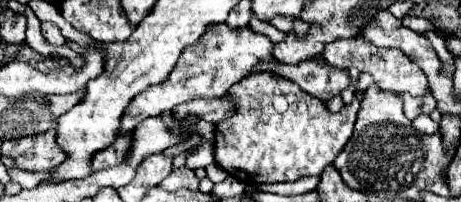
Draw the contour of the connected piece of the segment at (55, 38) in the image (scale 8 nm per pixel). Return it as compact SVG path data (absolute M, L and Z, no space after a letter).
M43 22L43 24L41 24L41 34L43 34L45 40L47 40L49 44L53 44L53 46L63 46L63 44L65 44L65 38L63 38L61 30L59 30L55 24L51 24L51 22Z

